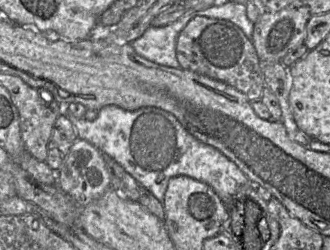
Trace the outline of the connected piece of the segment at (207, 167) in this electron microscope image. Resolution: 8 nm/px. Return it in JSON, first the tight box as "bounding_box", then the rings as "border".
{"bounding_box":[64,105,256,208],"border":[[[110,105],[98,110],[97,116],[93,120],[85,120],[84,118],[76,118],[73,115],[67,114],[66,110],[64,110],[64,113],[67,115],[71,123],[73,124],[78,138],[88,141],[93,146],[95,146],[101,153],[104,153],[110,156],[112,159],[114,159],[117,163],[119,163],[125,169],[125,171],[127,171],[130,175],[132,175],[135,178],[135,180],[143,188],[150,191],[162,203],[163,203],[165,192],[167,190],[170,180],[174,177],[182,176],[182,175],[191,177],[193,179],[196,179],[198,181],[208,184],[217,193],[217,195],[222,199],[222,201],[227,205],[228,208],[235,201],[243,197],[245,195],[245,191],[247,191],[248,189],[256,190],[255,183],[253,183],[250,179],[248,179],[247,176],[240,170],[240,168],[233,161],[231,161],[218,149],[197,140],[189,131],[187,131],[183,127],[183,125],[179,122],[179,120],[173,114],[163,109],[160,109],[157,107],[142,107],[134,111],[128,111],[120,107]]]}

